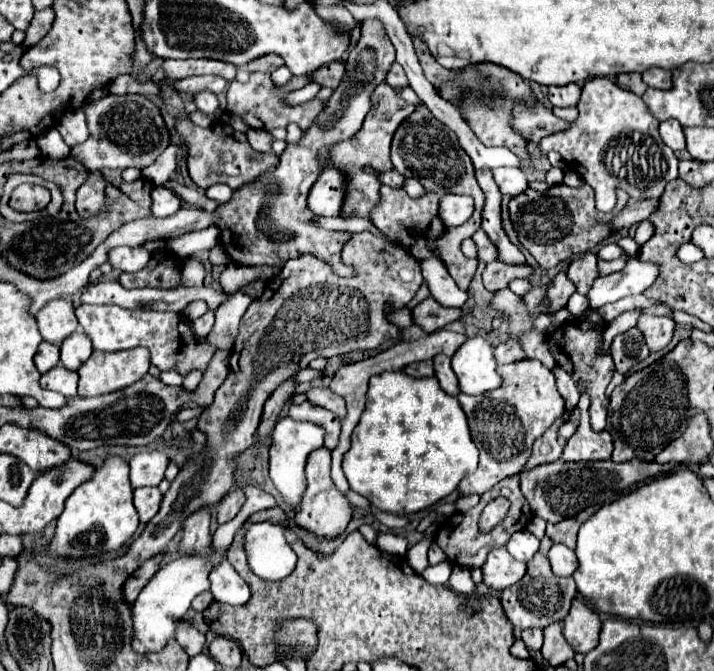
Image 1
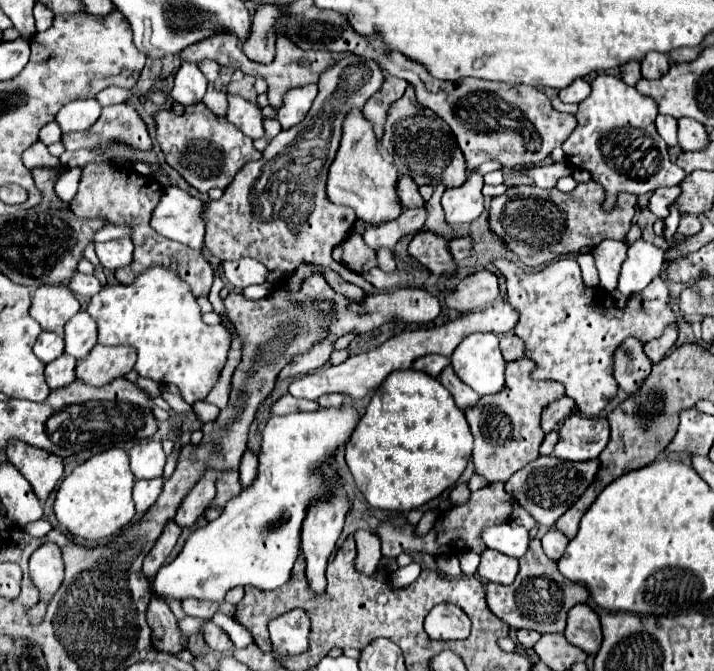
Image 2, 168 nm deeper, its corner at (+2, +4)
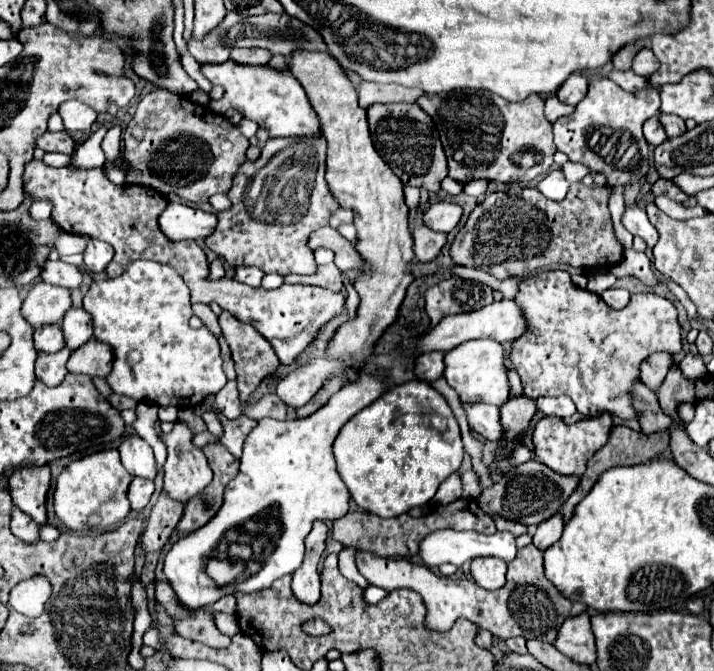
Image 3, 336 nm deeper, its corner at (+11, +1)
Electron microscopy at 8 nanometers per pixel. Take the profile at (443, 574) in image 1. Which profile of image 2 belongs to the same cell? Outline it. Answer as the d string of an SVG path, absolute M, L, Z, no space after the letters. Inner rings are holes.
M411 562L409 566L405 566L405 568L399 568L391 578L389 578L389 584L393 584L395 588L403 588L403 586L409 586L417 576L419 576L419 572L421 572L421 566L419 564L415 564L415 562Z

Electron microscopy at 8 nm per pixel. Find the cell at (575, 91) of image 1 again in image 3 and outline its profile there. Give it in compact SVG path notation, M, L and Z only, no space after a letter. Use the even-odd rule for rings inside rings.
M572 75L568 77L568 81L564 81L564 85L560 85L556 97L566 105L578 105L578 101L584 99L586 91L588 91L588 81L582 75Z

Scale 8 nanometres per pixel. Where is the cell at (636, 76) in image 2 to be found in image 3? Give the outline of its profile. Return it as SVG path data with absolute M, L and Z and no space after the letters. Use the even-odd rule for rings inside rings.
M632 43L632 45L622 47L622 49L616 53L616 57L612 57L614 69L616 69L616 71L628 71L630 65L632 65L634 55L636 55L640 49L642 49L642 45L638 45L638 43Z

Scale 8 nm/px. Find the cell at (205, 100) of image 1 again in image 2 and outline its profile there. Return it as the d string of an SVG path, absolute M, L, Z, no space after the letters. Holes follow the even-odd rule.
M183 62L179 68L179 74L175 76L175 86L171 90L171 98L179 104L197 104L203 100L207 90L207 80L199 72L199 68L193 62Z

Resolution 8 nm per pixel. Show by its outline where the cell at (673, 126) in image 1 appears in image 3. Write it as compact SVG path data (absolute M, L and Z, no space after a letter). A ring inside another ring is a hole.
M650 117L646 123L644 123L644 137L646 137L646 141L650 143L650 145L660 145L664 139L666 139L666 131L664 131L664 127L662 127L662 123L660 123L660 119L658 117Z

